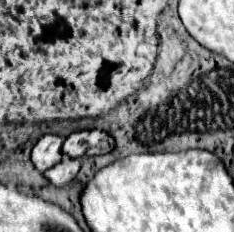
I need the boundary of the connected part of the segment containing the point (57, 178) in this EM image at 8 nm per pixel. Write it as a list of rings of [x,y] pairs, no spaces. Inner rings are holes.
[[[64,157],[58,165],[54,165],[52,169],[48,169],[48,171],[44,173],[44,177],[46,177],[54,187],[66,187],[68,183],[74,181],[78,169],[80,169],[80,159]]]

